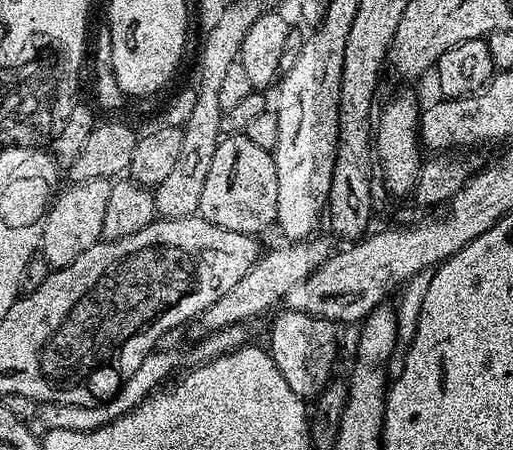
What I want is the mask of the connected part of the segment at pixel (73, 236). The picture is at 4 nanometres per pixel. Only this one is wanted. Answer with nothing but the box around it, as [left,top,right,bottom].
[40,179,111,269]

